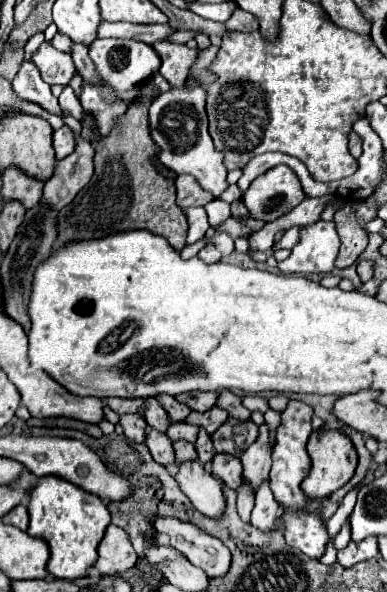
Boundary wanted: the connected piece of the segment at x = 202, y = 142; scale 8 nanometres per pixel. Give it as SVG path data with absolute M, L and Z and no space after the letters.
M216 46L198 50L198 56L188 70L188 78L196 82L194 88L188 82L184 82L180 88L172 86L168 92L162 92L154 98L150 106L150 128L154 142L160 146L160 162L166 168L174 170L176 174L196 176L196 180L204 190L208 190L214 198L220 198L222 192L228 188L226 168L222 164L222 154L216 152L212 144L212 138L208 134L208 118L204 114L208 98L204 86L218 80L218 74L210 70L210 66L216 62L216 54L218 54Z

